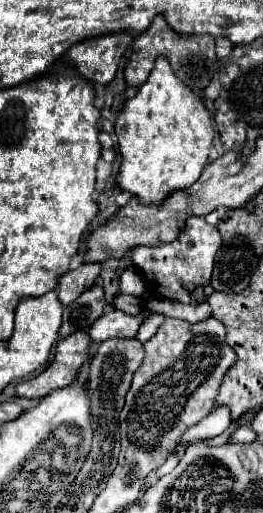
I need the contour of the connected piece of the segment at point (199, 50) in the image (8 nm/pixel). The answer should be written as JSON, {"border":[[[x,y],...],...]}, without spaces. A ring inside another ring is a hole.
{"border":[[[156,16],[154,22],[150,24],[150,28],[136,36],[134,42],[132,42],[132,54],[128,58],[128,64],[126,64],[126,70],[124,70],[124,78],[126,78],[126,84],[130,88],[140,88],[150,70],[154,68],[154,62],[158,56],[164,56],[168,58],[174,74],[186,84],[188,82],[188,88],[192,88],[192,92],[196,94],[204,94],[202,88],[206,88],[212,80],[212,76],[218,72],[218,64],[216,64],[216,54],[214,54],[214,38],[212,36],[182,36],[182,34],[176,34],[164,20],[164,16]]]}

